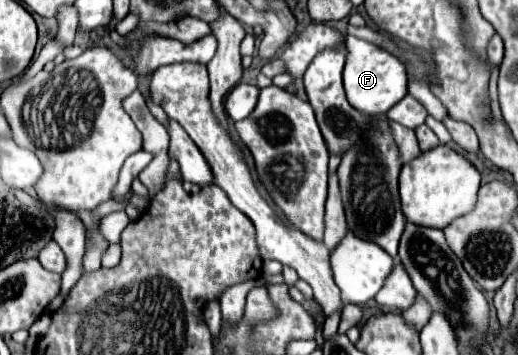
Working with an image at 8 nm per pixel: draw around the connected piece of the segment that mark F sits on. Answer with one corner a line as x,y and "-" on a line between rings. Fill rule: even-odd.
347,35
345,45
347,45
347,63
343,69
343,83
349,103
357,111
367,115
387,113
407,93
407,75
403,63
389,51
379,49
377,45
357,39
353,35

